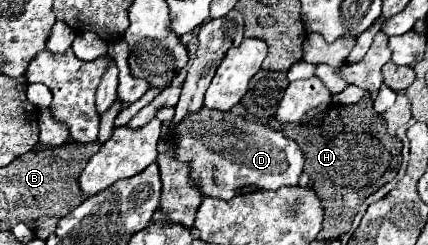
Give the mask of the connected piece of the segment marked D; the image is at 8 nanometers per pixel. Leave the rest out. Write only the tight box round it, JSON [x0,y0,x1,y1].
[171,108,305,200]

